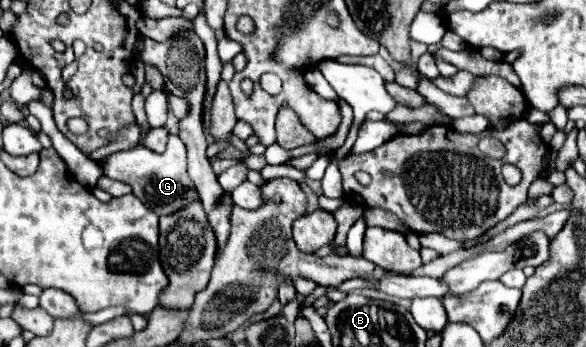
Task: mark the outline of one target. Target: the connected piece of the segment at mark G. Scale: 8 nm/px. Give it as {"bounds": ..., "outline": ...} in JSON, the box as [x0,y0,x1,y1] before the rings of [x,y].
{"bounds":[103,134,199,216],"outline":[[[173,134],[169,136],[167,152],[163,152],[163,154],[147,150],[145,146],[137,146],[137,148],[115,152],[115,154],[107,156],[103,162],[103,174],[113,180],[129,184],[133,188],[133,194],[147,208],[155,210],[155,214],[159,214],[159,216],[175,214],[175,212],[183,210],[185,206],[189,206],[191,202],[199,200],[199,192],[187,174],[187,150],[185,150],[181,138],[177,138]]]}

